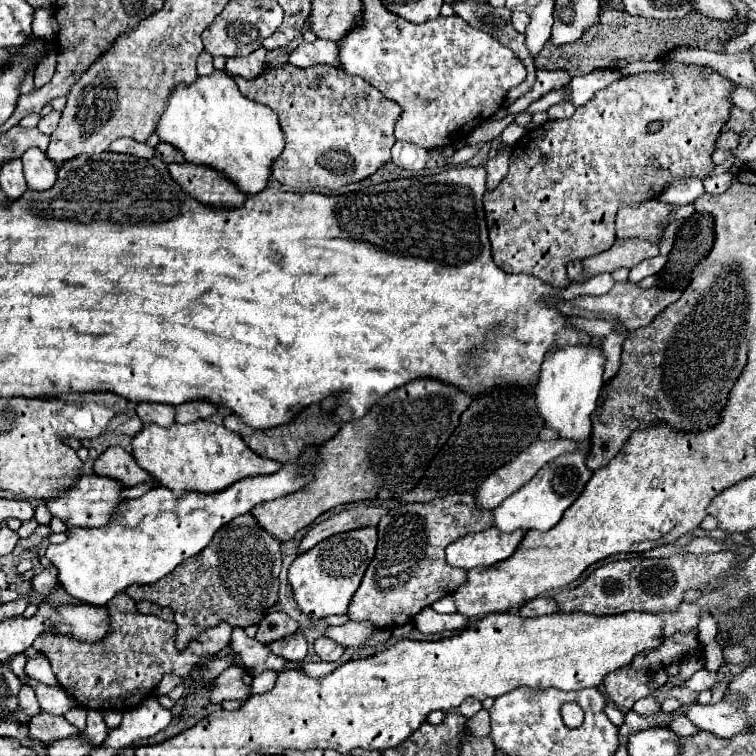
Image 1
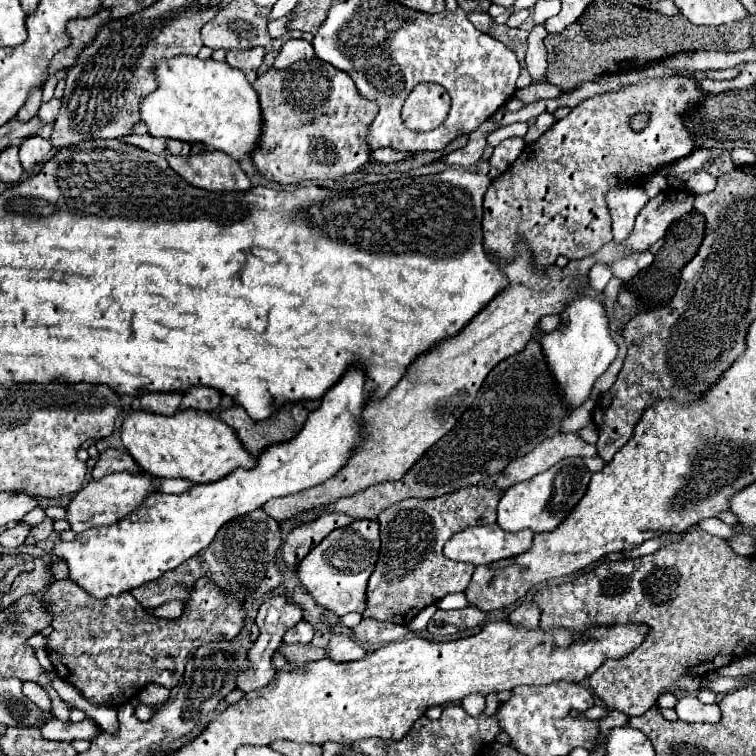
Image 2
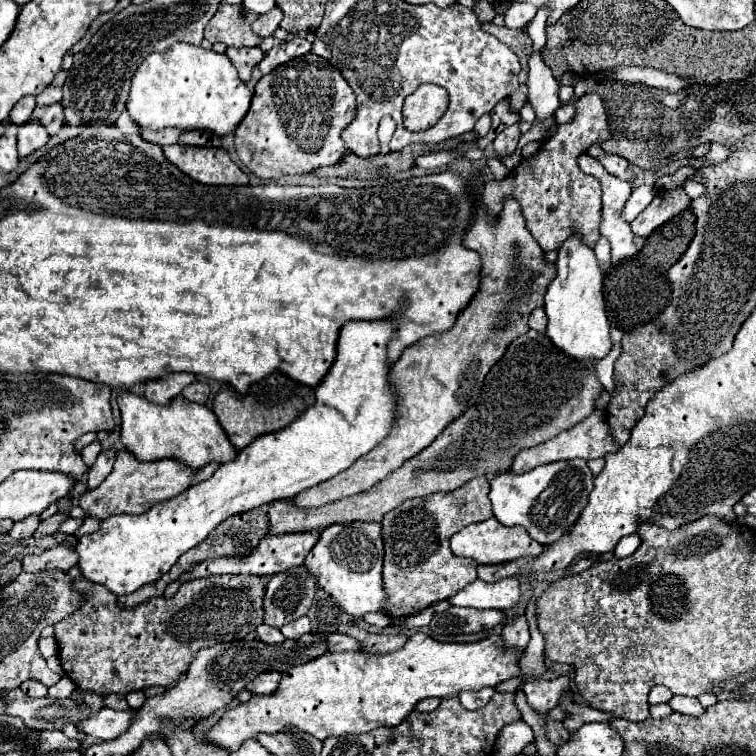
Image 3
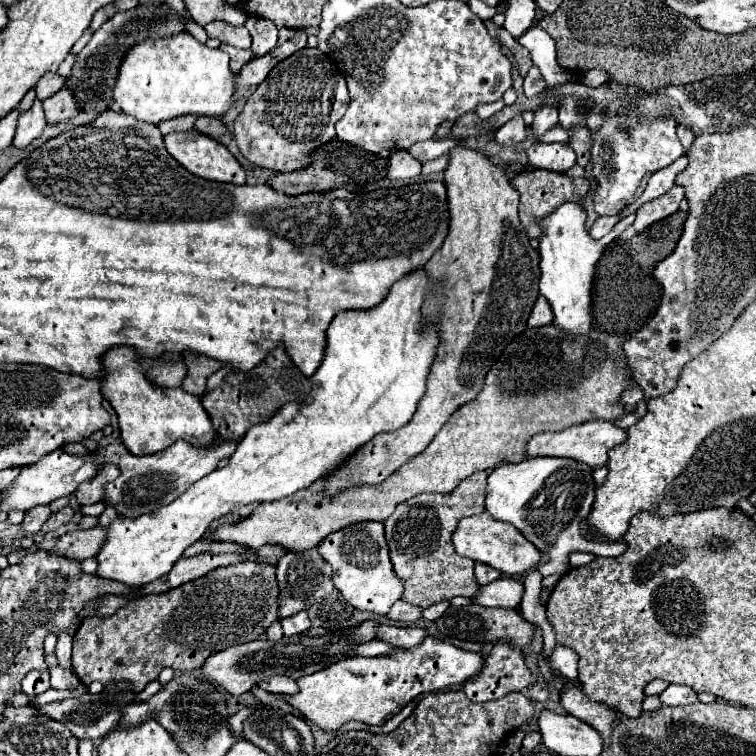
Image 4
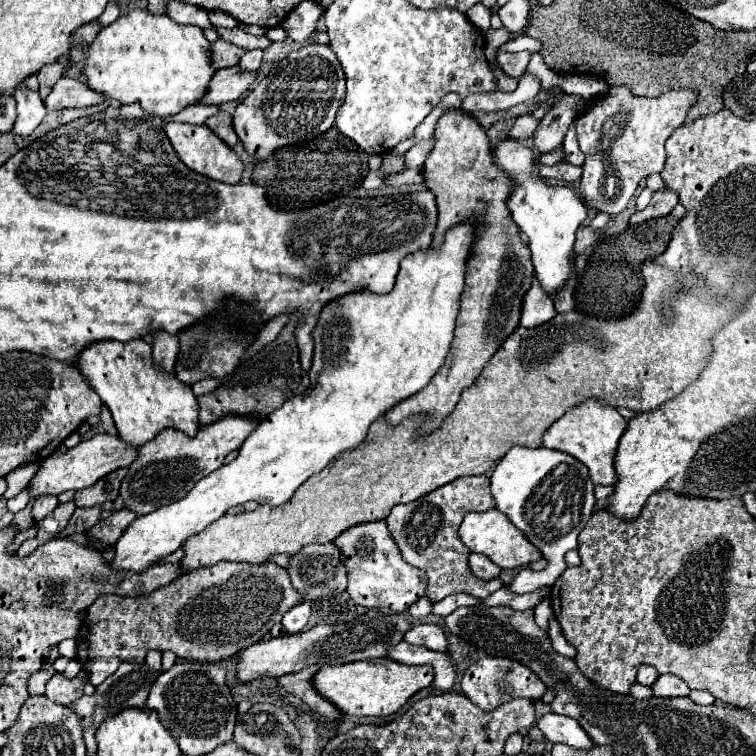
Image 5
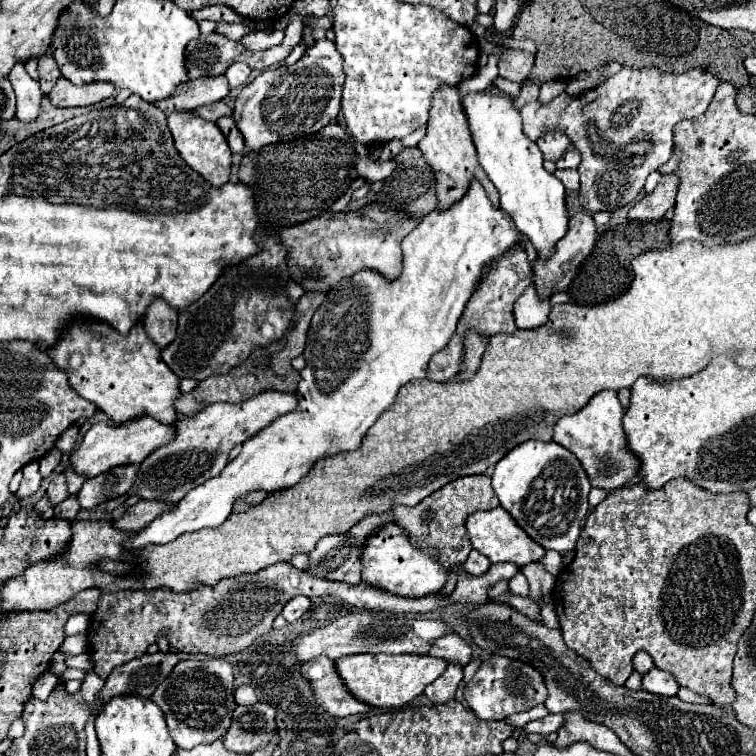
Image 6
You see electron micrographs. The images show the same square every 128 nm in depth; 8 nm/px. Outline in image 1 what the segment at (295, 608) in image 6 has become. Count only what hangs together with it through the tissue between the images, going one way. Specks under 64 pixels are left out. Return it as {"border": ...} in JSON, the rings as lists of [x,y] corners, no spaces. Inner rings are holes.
{"border":[[[296,632],[292,638],[286,640],[276,640],[268,646],[276,656],[284,658],[284,660],[292,660],[292,662],[302,662],[308,654],[308,646],[306,646],[306,638],[302,632]]]}

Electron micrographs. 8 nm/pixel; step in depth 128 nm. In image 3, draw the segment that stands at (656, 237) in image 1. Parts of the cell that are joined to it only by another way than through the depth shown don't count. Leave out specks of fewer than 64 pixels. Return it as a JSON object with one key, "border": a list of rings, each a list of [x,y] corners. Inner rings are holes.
{"border":[[[610,180],[600,182],[602,184],[602,236],[608,238],[612,246],[612,262],[620,264],[622,260],[634,258],[638,254],[638,248],[634,244],[634,234],[630,230],[630,224],[622,220],[622,208],[626,200],[632,194],[632,184],[626,184],[624,180]]]}

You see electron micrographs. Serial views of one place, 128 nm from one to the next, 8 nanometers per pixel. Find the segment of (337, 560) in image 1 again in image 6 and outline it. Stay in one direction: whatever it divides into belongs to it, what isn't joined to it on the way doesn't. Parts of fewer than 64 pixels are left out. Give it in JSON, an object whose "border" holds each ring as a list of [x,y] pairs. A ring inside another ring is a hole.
{"border":[[[394,522],[384,524],[384,528],[378,528],[372,536],[368,536],[364,556],[360,558],[360,562],[362,562],[362,582],[372,584],[374,588],[384,588],[394,596],[420,598],[436,594],[448,578],[448,570],[440,566],[436,556],[420,552],[420,548],[414,548],[406,532],[402,532],[402,528],[398,528]]]}

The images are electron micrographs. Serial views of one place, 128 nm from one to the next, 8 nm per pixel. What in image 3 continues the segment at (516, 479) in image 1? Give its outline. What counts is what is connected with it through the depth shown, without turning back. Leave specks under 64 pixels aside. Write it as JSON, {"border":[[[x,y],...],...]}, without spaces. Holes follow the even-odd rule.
{"border":[[[594,410],[586,420],[582,420],[580,424],[576,424],[574,428],[566,430],[566,432],[560,432],[556,438],[548,440],[548,442],[542,442],[534,448],[528,448],[528,450],[522,450],[516,458],[514,458],[514,464],[510,468],[512,474],[524,474],[536,466],[542,466],[542,464],[550,464],[550,462],[558,462],[558,460],[572,460],[572,458],[584,458],[584,460],[590,460],[590,458],[604,458],[606,454],[610,452],[618,452],[618,446],[616,442],[612,440],[610,432],[608,432],[608,424],[604,422],[604,412],[600,410]]]}

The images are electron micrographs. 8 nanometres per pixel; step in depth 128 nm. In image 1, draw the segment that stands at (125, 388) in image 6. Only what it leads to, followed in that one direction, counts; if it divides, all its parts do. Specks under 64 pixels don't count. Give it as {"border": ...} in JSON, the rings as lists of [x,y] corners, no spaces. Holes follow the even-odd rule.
{"border":[[[198,420],[184,426],[174,424],[172,428],[148,424],[140,434],[132,438],[132,446],[136,462],[146,472],[150,472],[162,486],[168,486],[176,494],[214,494],[242,478],[272,474],[280,470],[280,462],[256,456],[236,432],[230,432],[226,426],[208,420]]]}

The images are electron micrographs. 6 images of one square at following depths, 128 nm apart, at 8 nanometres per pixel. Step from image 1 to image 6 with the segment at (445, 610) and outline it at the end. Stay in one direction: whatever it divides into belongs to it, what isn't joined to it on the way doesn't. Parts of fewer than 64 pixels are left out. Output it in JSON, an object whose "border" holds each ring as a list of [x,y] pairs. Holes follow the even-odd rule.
{"border":[[[528,440],[510,450],[496,464],[492,488],[500,500],[500,506],[542,548],[556,550],[560,554],[576,548],[580,528],[590,510],[590,480],[572,452],[556,442]],[[519,568],[518,573],[510,580],[510,590],[514,594],[518,594],[518,596],[529,598],[528,580],[523,575],[521,568]]]}

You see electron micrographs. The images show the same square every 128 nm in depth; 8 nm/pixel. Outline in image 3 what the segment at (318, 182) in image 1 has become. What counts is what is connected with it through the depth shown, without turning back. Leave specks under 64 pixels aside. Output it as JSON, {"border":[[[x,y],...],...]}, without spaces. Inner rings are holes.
{"border":[[[310,52],[260,78],[254,90],[252,106],[234,134],[236,152],[244,166],[264,180],[276,180],[288,174],[310,174],[320,166],[334,166],[342,160],[348,152],[348,146],[344,146],[342,140],[342,130],[350,124],[350,120],[354,120],[354,116],[356,96],[348,82],[328,60]],[[422,84],[406,98],[404,114],[412,114],[412,126],[416,130],[428,130],[444,116],[448,108],[448,92],[434,84]]]}

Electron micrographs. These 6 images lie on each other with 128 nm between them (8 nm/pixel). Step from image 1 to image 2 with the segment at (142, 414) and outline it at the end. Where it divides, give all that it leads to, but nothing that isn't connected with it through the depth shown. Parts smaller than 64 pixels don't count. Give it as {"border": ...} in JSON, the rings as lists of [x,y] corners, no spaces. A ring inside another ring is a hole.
{"border":[[[150,392],[150,394],[144,394],[140,398],[140,406],[142,406],[144,412],[172,416],[180,410],[180,400],[182,400],[182,396],[178,392],[170,392],[170,394]]]}

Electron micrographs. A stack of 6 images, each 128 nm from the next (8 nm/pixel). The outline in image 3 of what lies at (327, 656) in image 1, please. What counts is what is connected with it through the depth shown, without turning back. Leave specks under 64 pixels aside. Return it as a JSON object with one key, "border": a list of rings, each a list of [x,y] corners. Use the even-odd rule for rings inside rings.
{"border":[[[358,626],[348,628],[346,634],[358,640],[362,654],[386,654],[386,652],[392,652],[392,650],[400,648],[408,640],[408,636],[402,636],[402,634],[396,634],[396,636],[370,634],[370,632],[366,632]]]}

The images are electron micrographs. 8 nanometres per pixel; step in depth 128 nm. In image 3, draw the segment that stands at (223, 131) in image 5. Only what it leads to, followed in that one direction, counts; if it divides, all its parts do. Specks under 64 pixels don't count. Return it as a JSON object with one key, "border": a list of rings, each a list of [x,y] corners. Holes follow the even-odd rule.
{"border":[[[192,130],[192,132],[182,132],[178,144],[184,144],[184,146],[200,146],[200,148],[202,148],[202,146],[220,148],[222,138],[214,136],[214,134],[208,132],[208,130]]]}

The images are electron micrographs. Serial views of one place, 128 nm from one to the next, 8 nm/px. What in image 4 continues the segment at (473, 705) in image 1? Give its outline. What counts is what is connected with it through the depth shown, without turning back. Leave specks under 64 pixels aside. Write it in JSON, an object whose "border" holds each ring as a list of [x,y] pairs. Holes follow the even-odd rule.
{"border":[[[500,640],[486,658],[478,680],[468,680],[462,690],[472,702],[488,702],[530,688],[532,684],[534,678],[524,664],[520,648],[508,644],[508,640]]]}

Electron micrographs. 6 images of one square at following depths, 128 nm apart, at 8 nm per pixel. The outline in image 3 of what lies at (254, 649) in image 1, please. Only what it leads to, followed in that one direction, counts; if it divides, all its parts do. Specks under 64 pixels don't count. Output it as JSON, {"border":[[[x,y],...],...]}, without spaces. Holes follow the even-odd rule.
{"border":[[[326,634],[322,640],[330,652],[358,652],[358,642],[346,634]]]}

